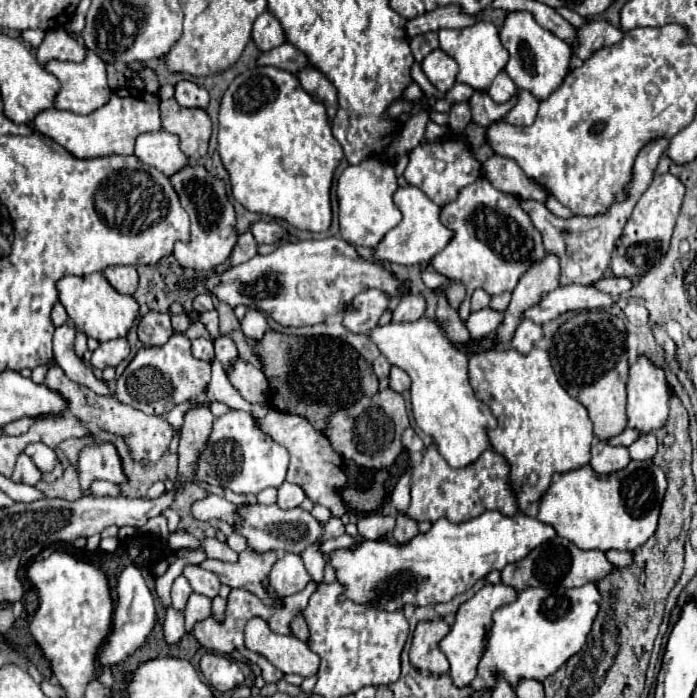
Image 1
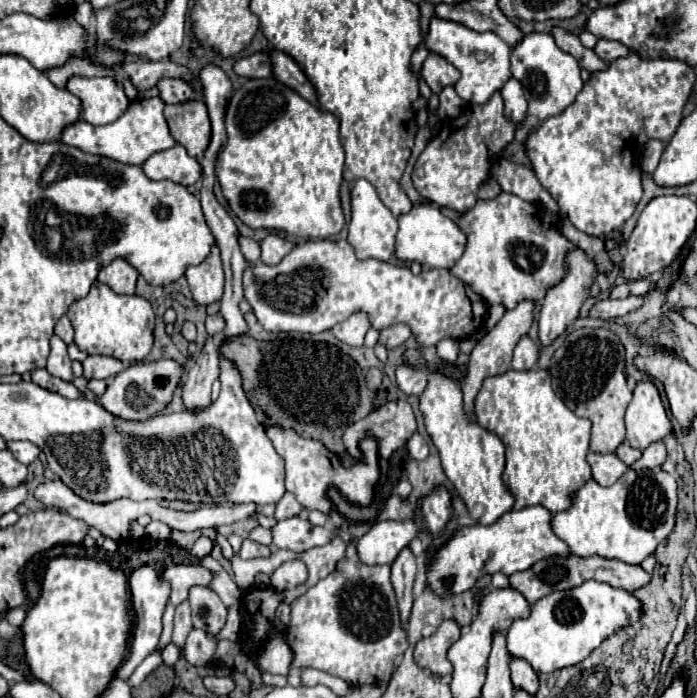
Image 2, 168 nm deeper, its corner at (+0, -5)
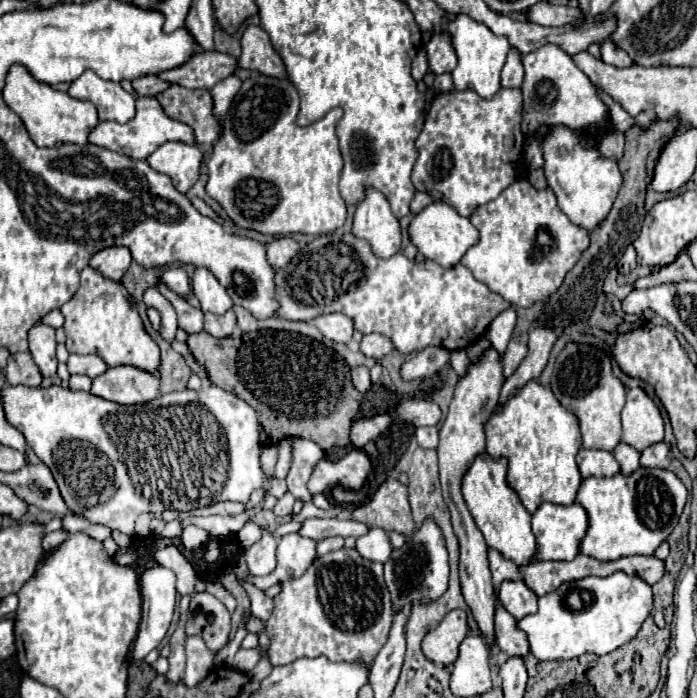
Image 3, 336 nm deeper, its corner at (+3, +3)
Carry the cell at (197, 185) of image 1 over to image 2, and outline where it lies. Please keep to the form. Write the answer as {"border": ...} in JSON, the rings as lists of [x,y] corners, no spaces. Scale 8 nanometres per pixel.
{"border":[[[213,246],[211,256],[199,266],[189,266],[185,276],[189,280],[189,288],[197,304],[209,306],[213,302],[219,302],[223,296],[223,284],[225,284],[219,248]]]}

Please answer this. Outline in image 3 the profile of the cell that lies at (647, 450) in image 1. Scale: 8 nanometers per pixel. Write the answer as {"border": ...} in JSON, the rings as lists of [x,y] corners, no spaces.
{"border":[[[666,442],[652,444],[652,446],[648,446],[648,448],[642,452],[640,464],[642,464],[642,466],[646,466],[646,468],[658,468],[660,464],[664,464],[664,462],[666,462],[668,452],[670,452],[670,446],[668,446]]]}

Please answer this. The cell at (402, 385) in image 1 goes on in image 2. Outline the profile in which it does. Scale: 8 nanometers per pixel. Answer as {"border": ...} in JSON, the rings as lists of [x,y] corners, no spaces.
{"border":[[[401,364],[397,368],[397,386],[401,392],[405,392],[407,396],[415,394],[419,396],[423,392],[423,388],[427,386],[427,376],[429,376],[429,368],[415,368],[415,366],[407,366]]]}

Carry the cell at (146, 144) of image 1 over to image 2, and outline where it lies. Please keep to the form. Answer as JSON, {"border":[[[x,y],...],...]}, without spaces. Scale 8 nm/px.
{"border":[[[175,144],[173,148],[147,158],[143,164],[143,172],[151,180],[171,180],[181,186],[191,186],[199,180],[201,166],[187,154],[181,144]]]}

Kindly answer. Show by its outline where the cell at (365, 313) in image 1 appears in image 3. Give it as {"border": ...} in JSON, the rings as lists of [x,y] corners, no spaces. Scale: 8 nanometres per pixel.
{"border":[[[324,314],[324,316],[318,316],[316,320],[314,320],[314,324],[318,326],[318,330],[326,336],[326,338],[330,338],[330,340],[334,340],[334,342],[342,342],[342,344],[346,344],[346,342],[350,342],[352,340],[352,334],[354,334],[354,322],[352,322],[352,318],[348,318],[346,314]]]}

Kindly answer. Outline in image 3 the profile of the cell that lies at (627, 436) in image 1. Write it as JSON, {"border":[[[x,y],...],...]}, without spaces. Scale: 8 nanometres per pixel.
{"border":[[[620,442],[620,444],[614,448],[614,458],[620,462],[620,468],[622,468],[624,474],[634,472],[634,470],[640,466],[640,464],[638,464],[640,452],[638,452],[636,448],[624,444],[624,442]]]}

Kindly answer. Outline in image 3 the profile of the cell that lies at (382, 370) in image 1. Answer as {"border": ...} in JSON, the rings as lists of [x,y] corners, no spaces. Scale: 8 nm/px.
{"border":[[[358,366],[358,368],[352,368],[352,382],[354,386],[360,390],[360,392],[366,392],[372,382],[370,382],[370,370],[366,366]]]}

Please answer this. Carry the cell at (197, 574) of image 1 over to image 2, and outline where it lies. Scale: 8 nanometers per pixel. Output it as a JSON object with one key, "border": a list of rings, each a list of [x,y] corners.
{"border":[[[195,586],[189,592],[189,602],[193,612],[193,628],[217,636],[227,620],[227,608],[219,600],[219,596],[207,586]]]}

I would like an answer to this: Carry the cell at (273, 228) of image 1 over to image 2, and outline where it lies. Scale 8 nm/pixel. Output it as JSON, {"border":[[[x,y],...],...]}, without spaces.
{"border":[[[271,234],[261,242],[261,262],[269,264],[269,266],[279,264],[283,260],[283,256],[287,256],[291,250],[293,250],[293,244],[289,240]]]}

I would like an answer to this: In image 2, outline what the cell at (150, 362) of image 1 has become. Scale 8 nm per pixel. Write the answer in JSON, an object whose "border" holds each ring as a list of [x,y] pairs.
{"border":[[[159,360],[159,362],[135,362],[119,372],[109,384],[105,394],[99,398],[101,406],[111,414],[125,420],[147,420],[171,402],[171,396],[181,380],[181,366],[175,360]]]}

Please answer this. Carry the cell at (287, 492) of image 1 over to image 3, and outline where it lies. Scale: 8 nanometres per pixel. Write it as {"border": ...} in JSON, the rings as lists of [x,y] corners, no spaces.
{"border":[[[286,492],[282,498],[278,498],[278,502],[276,502],[276,506],[274,506],[274,514],[280,516],[280,518],[290,516],[294,502],[296,502],[296,498],[294,498],[290,492]]]}

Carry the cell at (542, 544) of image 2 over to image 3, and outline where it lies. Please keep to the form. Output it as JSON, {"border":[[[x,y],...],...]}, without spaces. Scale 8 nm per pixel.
{"border":[[[542,502],[532,514],[532,534],[536,536],[536,562],[542,560],[572,560],[578,554],[578,544],[588,528],[588,516],[580,504],[556,506]]]}

